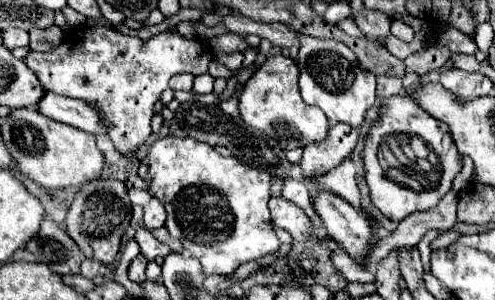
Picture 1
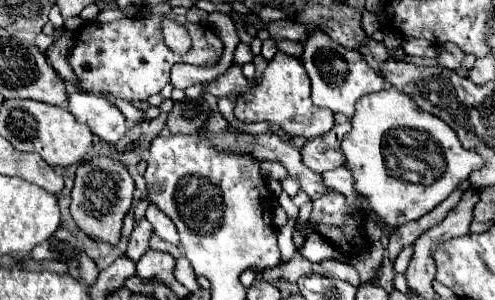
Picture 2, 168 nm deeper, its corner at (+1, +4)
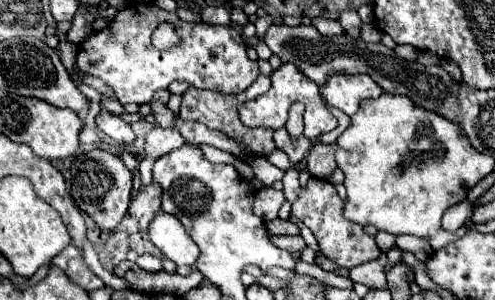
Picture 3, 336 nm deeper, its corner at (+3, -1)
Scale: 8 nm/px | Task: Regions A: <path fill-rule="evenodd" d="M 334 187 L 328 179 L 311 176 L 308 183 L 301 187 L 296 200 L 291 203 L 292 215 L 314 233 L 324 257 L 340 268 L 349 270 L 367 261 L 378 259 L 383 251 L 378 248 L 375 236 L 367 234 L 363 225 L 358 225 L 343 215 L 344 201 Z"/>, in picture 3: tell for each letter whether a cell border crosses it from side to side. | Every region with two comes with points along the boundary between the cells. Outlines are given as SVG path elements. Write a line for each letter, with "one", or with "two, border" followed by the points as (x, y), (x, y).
A: one

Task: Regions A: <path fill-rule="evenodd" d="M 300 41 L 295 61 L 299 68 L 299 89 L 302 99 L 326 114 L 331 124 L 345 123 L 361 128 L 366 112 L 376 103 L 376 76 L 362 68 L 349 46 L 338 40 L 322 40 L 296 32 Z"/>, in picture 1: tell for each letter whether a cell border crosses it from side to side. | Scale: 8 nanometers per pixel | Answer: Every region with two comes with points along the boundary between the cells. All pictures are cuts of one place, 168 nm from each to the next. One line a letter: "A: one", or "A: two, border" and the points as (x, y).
A: one

